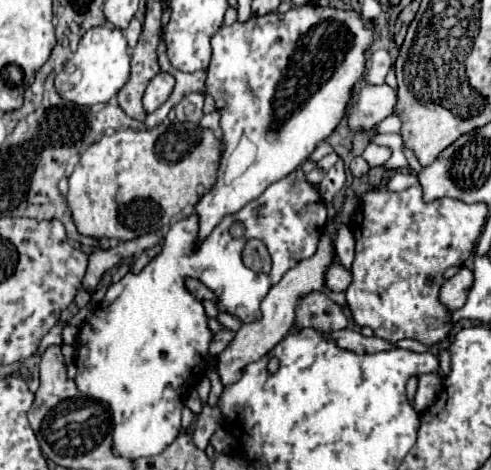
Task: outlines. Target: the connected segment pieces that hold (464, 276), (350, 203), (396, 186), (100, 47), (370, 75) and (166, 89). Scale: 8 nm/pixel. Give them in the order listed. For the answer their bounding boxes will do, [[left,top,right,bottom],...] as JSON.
[[439,268,473,310],[217,190,357,386],[387,172,417,192],[55,26,129,106],[365,50,391,84],[143,72,175,112]]

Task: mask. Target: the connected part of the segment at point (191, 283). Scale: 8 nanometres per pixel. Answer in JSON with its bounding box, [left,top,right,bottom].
[185,278,215,300]

